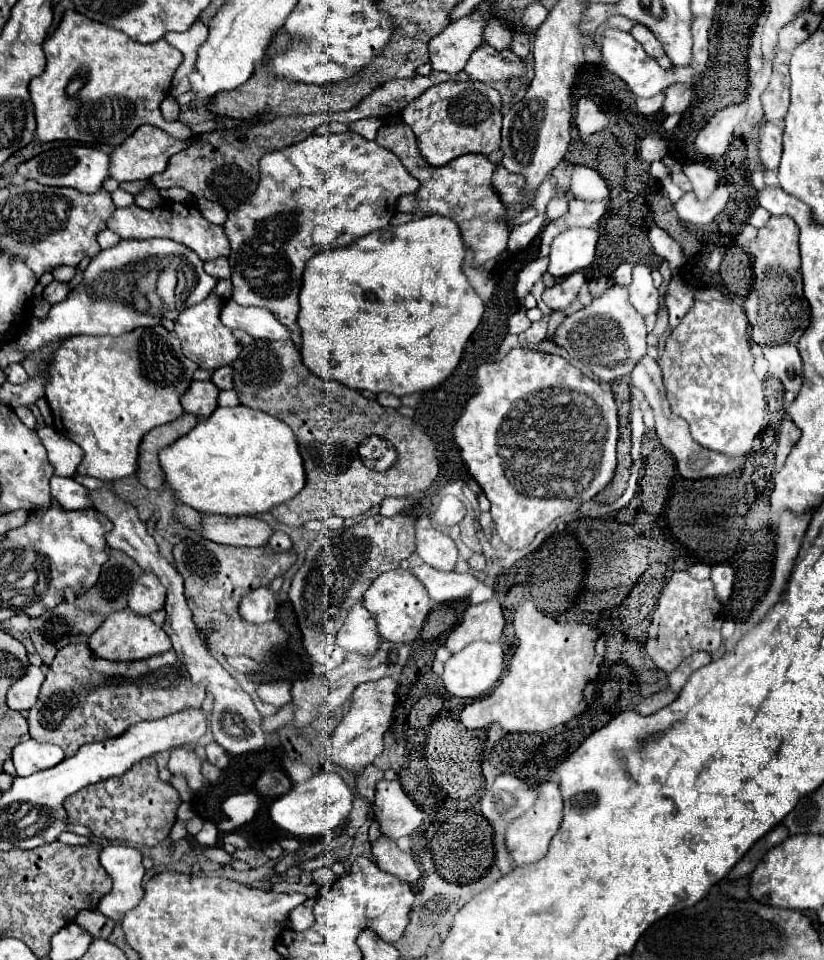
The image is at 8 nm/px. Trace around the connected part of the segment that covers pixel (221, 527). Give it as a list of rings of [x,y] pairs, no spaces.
[[[204,515],[202,537],[234,547],[260,547],[274,535],[274,529],[258,517],[228,517],[228,515]]]

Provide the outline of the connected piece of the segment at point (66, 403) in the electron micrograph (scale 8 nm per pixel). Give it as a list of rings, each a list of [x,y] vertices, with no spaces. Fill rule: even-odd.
[[[162,325],[138,327],[124,335],[78,335],[62,341],[48,367],[46,399],[54,417],[54,429],[78,443],[84,449],[84,459],[78,465],[78,475],[90,475],[102,481],[116,481],[132,477],[138,471],[138,447],[142,437],[158,427],[178,419],[184,409],[180,397],[188,391],[196,363],[186,359],[180,341]]]

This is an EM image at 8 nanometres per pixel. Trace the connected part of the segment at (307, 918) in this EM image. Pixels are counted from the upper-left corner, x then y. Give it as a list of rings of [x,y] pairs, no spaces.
[[[308,899],[306,903],[298,905],[298,907],[290,913],[288,921],[290,921],[290,927],[292,927],[292,929],[296,929],[296,931],[306,931],[308,927],[312,927],[312,923],[314,923],[312,905],[314,905],[314,901]]]

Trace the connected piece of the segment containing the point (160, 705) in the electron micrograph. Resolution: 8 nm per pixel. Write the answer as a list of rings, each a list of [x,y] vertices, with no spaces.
[[[74,643],[60,649],[48,667],[46,681],[42,683],[38,703],[28,711],[30,737],[42,743],[54,743],[64,749],[66,757],[72,757],[82,745],[120,737],[130,725],[140,721],[156,721],[184,709],[200,709],[206,693],[202,685],[194,685],[188,679],[188,671],[176,659],[170,649],[162,655],[154,655],[140,661],[108,661],[96,657],[86,643]]]

